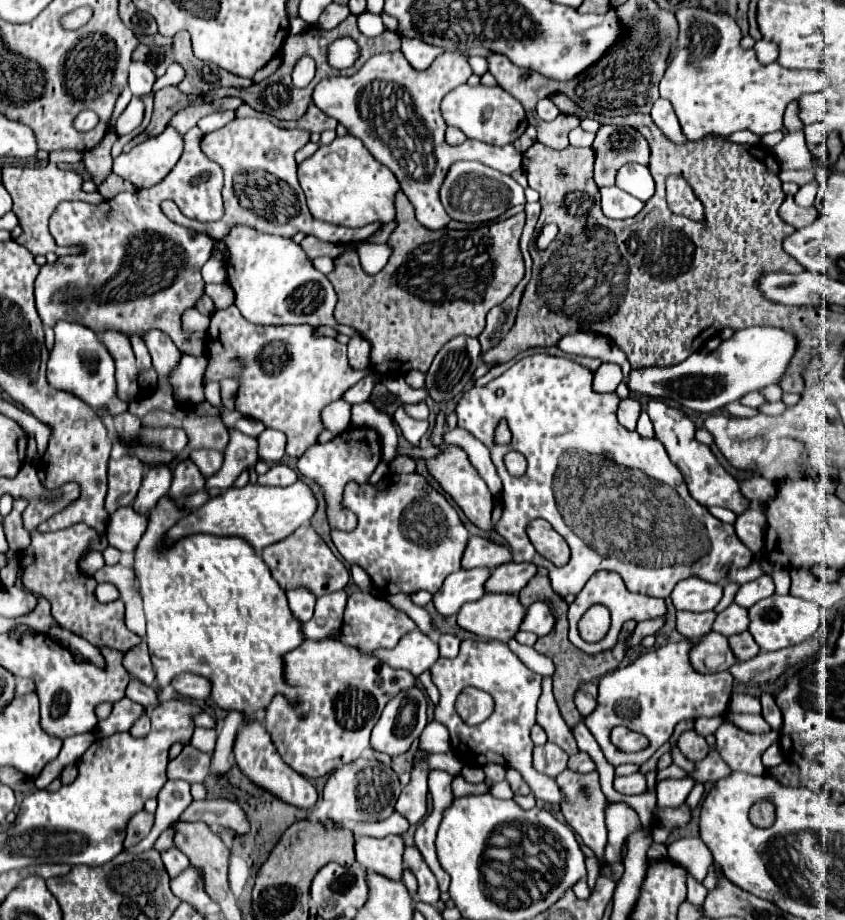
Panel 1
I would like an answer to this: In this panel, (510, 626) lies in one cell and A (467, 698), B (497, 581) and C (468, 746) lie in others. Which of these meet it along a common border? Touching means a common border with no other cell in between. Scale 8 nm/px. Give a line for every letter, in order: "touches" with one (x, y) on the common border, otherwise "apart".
A: apart
B: touches (502, 592)
C: touches (493, 639)

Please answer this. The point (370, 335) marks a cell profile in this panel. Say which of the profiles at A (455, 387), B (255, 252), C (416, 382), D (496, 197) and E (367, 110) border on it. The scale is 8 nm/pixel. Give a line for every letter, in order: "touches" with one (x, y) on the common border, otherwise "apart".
A: touches (446, 343)
B: touches (335, 306)
C: touches (414, 368)
D: touches (488, 222)
E: touches (414, 214)

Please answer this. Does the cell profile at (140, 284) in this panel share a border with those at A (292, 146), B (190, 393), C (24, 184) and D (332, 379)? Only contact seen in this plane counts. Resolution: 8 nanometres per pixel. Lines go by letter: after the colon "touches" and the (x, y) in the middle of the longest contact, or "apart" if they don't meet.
A: touches (213, 160)
B: touches (193, 354)
C: touches (54, 211)
D: touches (204, 344)

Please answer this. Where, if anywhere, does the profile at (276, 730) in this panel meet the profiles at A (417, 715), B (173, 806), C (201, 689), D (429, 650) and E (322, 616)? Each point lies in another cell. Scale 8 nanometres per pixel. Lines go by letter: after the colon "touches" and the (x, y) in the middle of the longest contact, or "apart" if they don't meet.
A: touches (382, 711)
B: apart
C: apart
D: touches (393, 666)
E: touches (319, 640)

